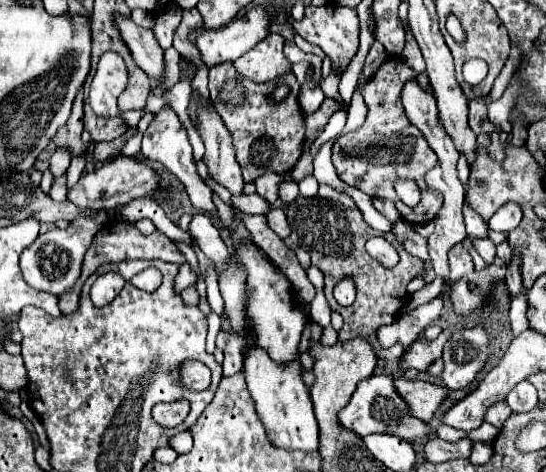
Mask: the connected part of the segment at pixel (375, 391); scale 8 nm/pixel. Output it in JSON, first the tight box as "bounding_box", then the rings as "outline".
{"bounding_box":[339,375,433,443],"outline":[[[373,375],[365,381],[361,381],[361,385],[353,393],[349,405],[339,413],[339,421],[341,421],[341,425],[345,425],[347,429],[353,429],[361,437],[371,435],[371,433],[389,433],[389,435],[397,435],[405,441],[425,443],[433,435],[433,429],[429,423],[411,415],[409,405],[397,393],[393,379],[389,375]]]}

